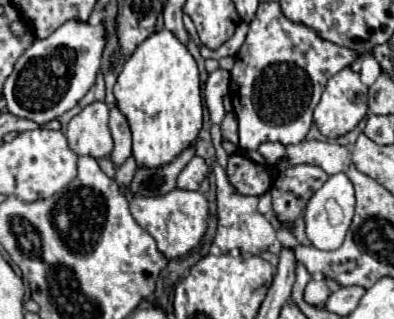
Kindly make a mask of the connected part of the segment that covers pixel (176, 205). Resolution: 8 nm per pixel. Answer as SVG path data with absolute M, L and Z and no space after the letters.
M174 189L166 197L133 197L129 209L136 223L156 239L158 249L166 253L168 259L178 259L194 249L208 227L208 201L198 191Z

